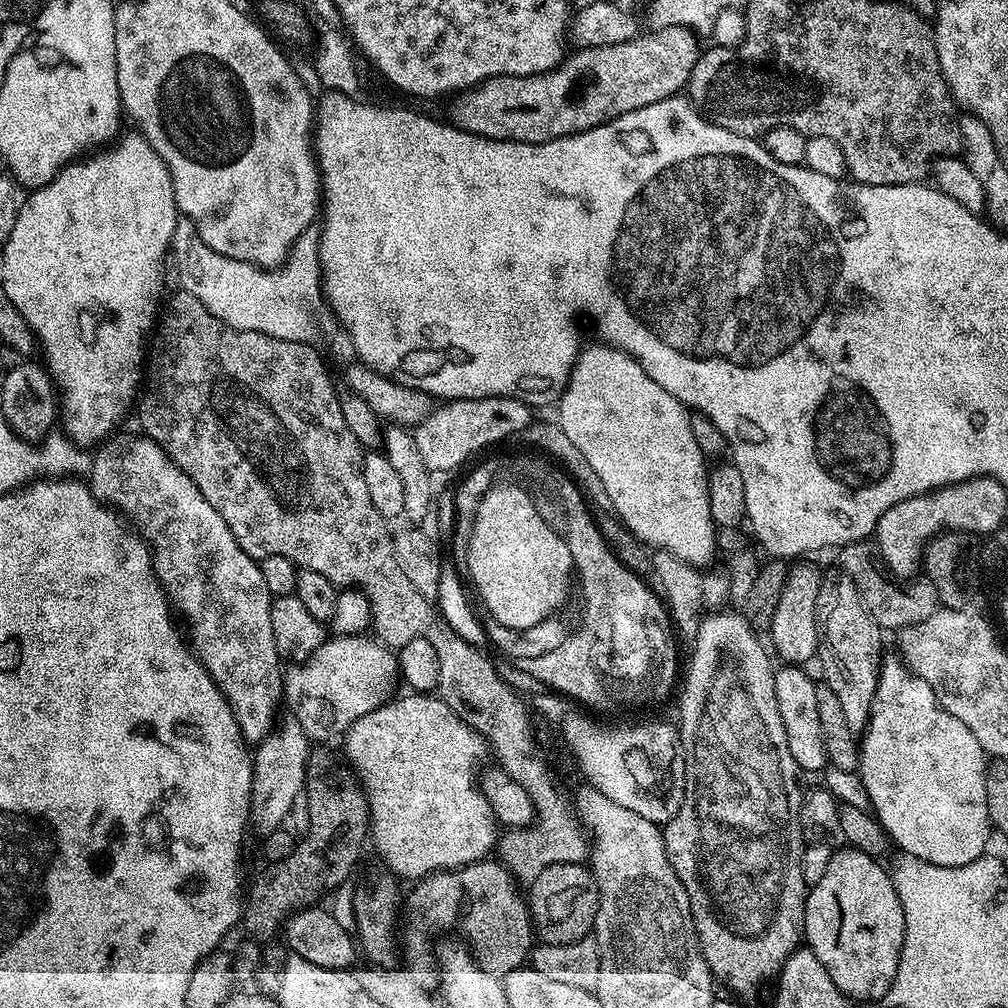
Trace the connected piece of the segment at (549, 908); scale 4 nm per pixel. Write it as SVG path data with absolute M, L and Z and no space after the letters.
M551 864L538 874L538 878L530 886L530 907L532 909L532 927L535 935L546 944L569 944L581 940L593 931L596 922L596 911L600 901L600 892L596 889L596 880L592 876L591 867L579 864Z

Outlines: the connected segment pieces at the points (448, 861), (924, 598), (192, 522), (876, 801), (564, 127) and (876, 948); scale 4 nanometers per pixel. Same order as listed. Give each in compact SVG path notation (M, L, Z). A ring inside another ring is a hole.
M407 694L401 700L392 700L381 703L373 712L367 712L362 718L358 718L352 727L348 729L343 737L343 755L347 763L358 773L360 783L363 784L365 792L368 793L368 815L370 817L370 840L376 843L380 856L388 866L387 871L397 878L419 881L430 875L431 872L451 872L453 868L464 868L468 864L479 864L481 860L489 855L488 852L497 847L498 844L498 821L492 814L492 807L487 795L476 785L476 767L484 760L484 755L489 755L490 748L483 736L478 735L446 702L436 694Z
M854 540L839 549L838 556L840 556L839 571L845 572L850 582L854 582L870 618L874 618L874 622L880 625L881 629L909 628L918 622L926 622L926 618L937 612L940 599L932 583L926 578L897 578L889 574L878 559L875 543Z
M147 438L139 439L125 442L124 457L120 460L120 464L124 468L118 469L117 472L99 472L99 470L96 470L91 473L90 487L92 493L103 503L123 514L127 523L144 537L145 542L152 550L152 563L156 566L156 576L163 584L169 601L174 605L175 611L179 615L181 612L188 619L188 628L192 631L193 638L196 639L196 644L194 643L195 655L210 674L210 678L220 687L220 691L224 693L224 697L232 708L232 713L238 722L240 733L244 735L245 741L249 745L256 746L264 737L271 734L274 725L277 723L276 702L277 700L279 702L282 692L282 667L280 668L282 657L274 642L274 626L270 626L270 606L274 597L270 594L270 590L266 590L266 582L262 579L262 570L259 563L244 553L242 546L238 546L234 534L230 534L230 526L226 526L226 522L222 522L222 514L218 514L218 510L214 510L214 506L210 506L210 502L206 502L206 498L202 498L202 494L194 481L164 453L163 448L156 441Z
M885 655L880 662L880 677L876 683L876 693L872 699L872 709L868 715L868 726L862 733L862 739L859 741L860 749L860 766L858 769L858 777L860 776L860 784L864 787L864 792L868 795L871 811L874 813L876 821L882 825L884 831L888 833L888 839L893 845L900 847L901 853L913 856L914 858L922 858L926 862L930 862L934 866L966 866L970 862L974 862L979 856L985 855L988 844L988 832L990 833L990 821L988 818L988 795L986 794L986 778L990 767L989 757L982 750L982 746L978 742L978 738L974 738L974 734L970 734L970 729L962 726L962 722L958 722L958 718L954 718L954 714L945 712L940 707L936 696L932 693L932 688L922 678L915 676L908 665L900 659L899 655Z
M661 28L649 31L649 33L649 36L641 35L630 42L622 42L614 46L581 48L573 51L573 56L572 53L567 55L560 61L557 67L552 68L549 72L539 72L533 76L495 76L489 80L484 80L481 84L477 84L476 87L459 93L458 98L453 99L456 101L452 104L451 123L462 132L473 132L476 136L485 136L488 140L512 140L515 144L545 144L563 136L577 136L579 132L597 128L600 124L609 124L609 122L618 119L622 114L630 114L634 110L642 110L654 102L662 102L666 98L677 95L687 85L702 48L701 45L696 45L696 40L698 40L697 33L690 28Z
M851 846L833 851L821 880L807 889L803 939L845 997L883 1001L898 974L904 945L904 911L887 867Z

